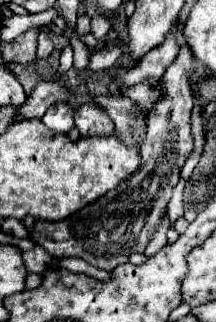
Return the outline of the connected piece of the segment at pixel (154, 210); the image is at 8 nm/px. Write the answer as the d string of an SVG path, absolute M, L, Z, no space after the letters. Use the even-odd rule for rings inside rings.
M176 31L176 43L180 47L178 55L160 79L162 95L156 101L152 117L148 117L148 133L140 147L140 167L116 189L108 191L104 197L86 205L72 217L54 223L36 221L32 239L50 255L80 257L90 265L112 271L120 263L126 263L132 253L144 253L150 243L160 215L170 201L172 189L180 179L180 169L192 151L190 109L194 105L194 97L190 91L190 77L194 73L194 57L190 55L182 31Z

